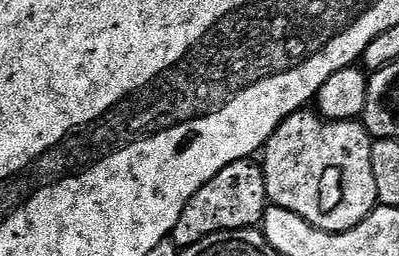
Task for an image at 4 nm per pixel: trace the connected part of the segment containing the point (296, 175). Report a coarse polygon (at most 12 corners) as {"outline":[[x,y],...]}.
{"outline":[[291,114],[263,148],[267,197],[319,231],[379,203],[362,122]]}

